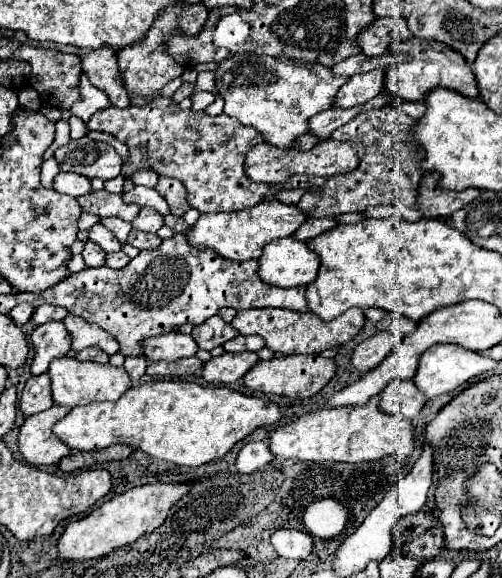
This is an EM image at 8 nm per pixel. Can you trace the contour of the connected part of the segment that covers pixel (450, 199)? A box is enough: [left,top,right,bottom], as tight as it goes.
[418,173,480,219]

